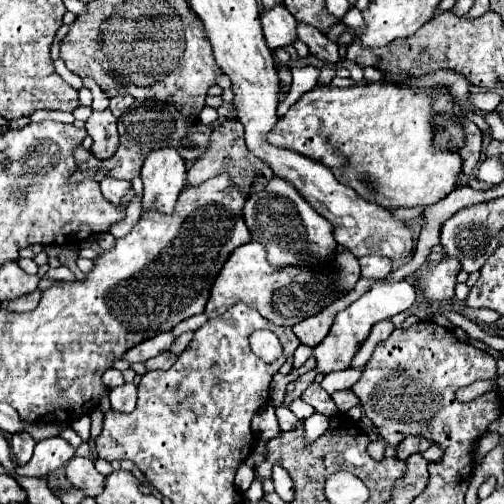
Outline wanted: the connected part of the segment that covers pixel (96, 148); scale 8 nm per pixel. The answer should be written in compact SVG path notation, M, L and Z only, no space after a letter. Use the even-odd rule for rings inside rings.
M93 110L93 114L85 122L85 130L93 138L91 154L97 160L107 160L115 154L119 146L119 134L117 134L117 120L111 114L111 110L103 110L103 112Z

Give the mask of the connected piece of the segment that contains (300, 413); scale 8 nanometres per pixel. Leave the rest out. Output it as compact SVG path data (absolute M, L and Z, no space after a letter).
M299 398L291 404L291 410L295 412L295 416L297 416L299 420L305 420L305 418L309 418L309 416L315 412L311 406L307 406L307 404L305 404L303 400L299 400Z

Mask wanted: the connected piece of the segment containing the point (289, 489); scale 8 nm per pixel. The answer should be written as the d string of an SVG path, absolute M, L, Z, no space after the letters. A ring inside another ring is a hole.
M279 464L273 466L273 482L275 482L275 492L281 496L281 500L293 502L293 496L295 496L293 480L287 474L287 470L283 470Z

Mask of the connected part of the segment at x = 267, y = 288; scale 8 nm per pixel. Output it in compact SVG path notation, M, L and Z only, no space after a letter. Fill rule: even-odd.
M247 242L231 252L231 258L227 258L223 270L217 274L211 286L211 294L205 306L207 318L217 318L233 304L245 302L273 324L295 326L297 322L319 314L325 306L329 306L339 296L347 294L361 276L357 258L345 248L337 252L335 262L331 266L333 270L329 274L315 274L313 270L293 268L293 266L275 272L267 262L265 254L267 254L265 246L261 246L259 242Z

